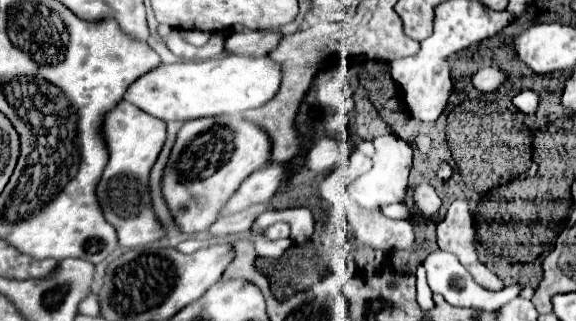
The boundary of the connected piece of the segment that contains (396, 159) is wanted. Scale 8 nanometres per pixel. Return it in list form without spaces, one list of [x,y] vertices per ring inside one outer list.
[[[395,134],[379,136],[373,140],[375,154],[373,167],[368,175],[362,175],[350,189],[356,201],[366,209],[380,209],[386,203],[402,203],[408,191],[408,177],[412,167],[413,150],[407,142]]]

